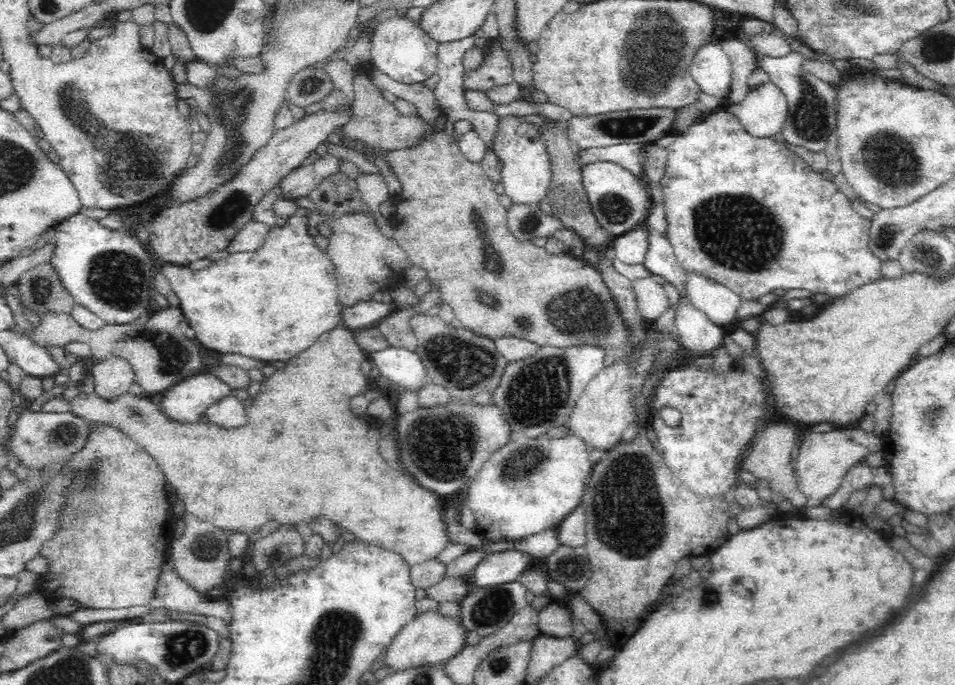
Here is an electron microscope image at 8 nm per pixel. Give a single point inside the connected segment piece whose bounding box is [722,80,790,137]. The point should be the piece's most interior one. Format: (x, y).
(764, 110)

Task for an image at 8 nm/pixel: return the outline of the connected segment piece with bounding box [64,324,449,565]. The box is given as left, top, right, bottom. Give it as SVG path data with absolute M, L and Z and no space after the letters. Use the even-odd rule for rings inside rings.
M344 324L337 325L335 328L324 332L316 341L314 341L306 350L302 350L300 354L294 356L290 361L279 364L276 372L272 376L266 378L261 383L261 391L254 400L252 411L249 420L246 424L236 428L224 428L218 424L208 421L200 422L199 420L183 420L181 417L173 416L173 413L165 410L165 405L160 402L154 402L150 398L150 394L146 393L143 396L133 394L129 389L124 389L123 392L114 393L113 395L106 395L100 389L94 388L92 392L84 392L80 389L80 385L75 387L71 396L68 396L66 406L68 410L88 421L105 421L106 424L112 424L114 428L120 428L124 432L130 434L138 445L146 449L160 465L160 468L166 475L169 486L175 488L177 496L180 496L186 503L187 512L200 520L210 522L220 528L224 528L228 533L233 531L247 531L248 534L254 533L263 523L273 519L278 522L293 522L297 524L306 518L306 516L318 516L318 514L325 514L331 518L335 524L345 534L360 536L364 540L374 540L377 544L385 545L386 548L397 548L409 561L409 564L414 562L424 562L428 558L434 558L443 550L446 543L449 541L448 531L446 531L446 524L442 520L444 509L438 503L437 493L426 490L420 486L412 477L409 477L404 472L392 469L386 461L378 453L378 442L381 440L379 432L376 430L377 426L370 418L361 418L356 416L349 409L350 400L358 394L364 394L366 384L371 381L370 377L364 376L362 372L362 362L366 360L366 352L358 344L356 339L357 331L352 330Z

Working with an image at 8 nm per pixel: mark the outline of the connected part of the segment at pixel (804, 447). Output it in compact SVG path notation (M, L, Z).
M840 427L831 432L810 434L801 442L798 456L792 461L791 478L801 493L808 497L806 506L817 506L840 486L843 474L852 468L858 460L870 454L868 447L856 443L848 438Z

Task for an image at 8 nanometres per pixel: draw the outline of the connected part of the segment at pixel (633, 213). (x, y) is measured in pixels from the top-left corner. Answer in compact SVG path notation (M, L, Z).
M609 160L596 161L583 167L583 183L596 218L610 234L623 235L645 225L654 204L644 172L630 172L624 165Z

